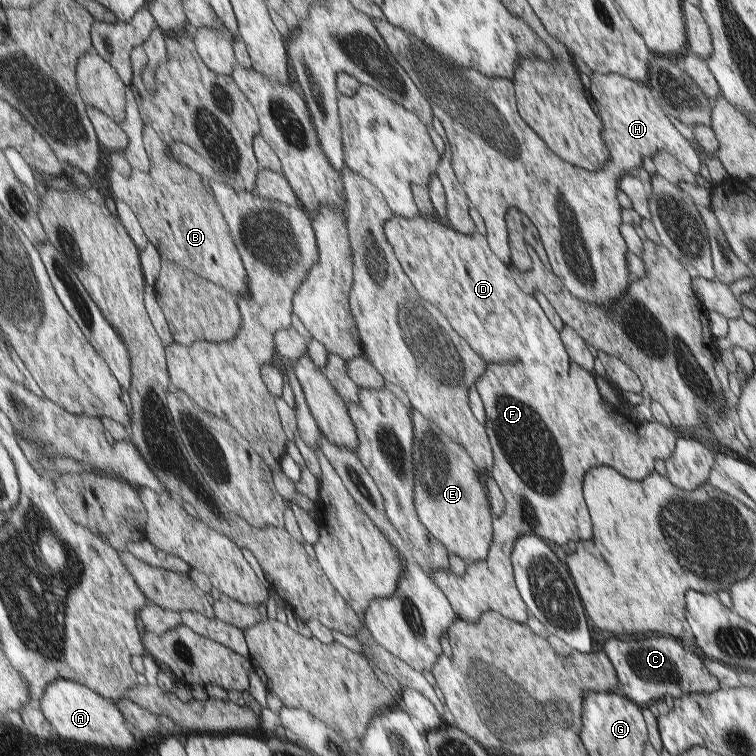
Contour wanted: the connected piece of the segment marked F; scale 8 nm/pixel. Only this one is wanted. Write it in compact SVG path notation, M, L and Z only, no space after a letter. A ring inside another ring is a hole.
M534 354L532 358L522 358L506 364L490 364L490 369L482 375L475 386L485 405L486 422L490 442L493 446L494 468L490 470L505 498L504 512L493 517L493 544L489 556L484 561L471 562L462 578L444 570L430 570L430 580L449 598L457 616L466 622L476 622L482 613L494 611L510 620L526 623L529 608L516 588L512 573L511 554L514 542L525 534L535 534L562 546L570 540L577 542L592 538L592 521L583 498L583 480L588 470L597 466L615 468L626 478L642 482L654 470L656 459L668 460L674 454L679 431L666 428L654 420L635 423L624 418L620 408L605 401L591 373L576 362L566 378L552 372L552 364L544 364L544 356Z

